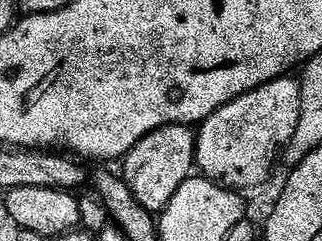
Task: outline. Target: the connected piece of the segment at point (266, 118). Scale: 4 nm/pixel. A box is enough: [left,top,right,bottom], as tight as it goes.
[195,75,302,190]

